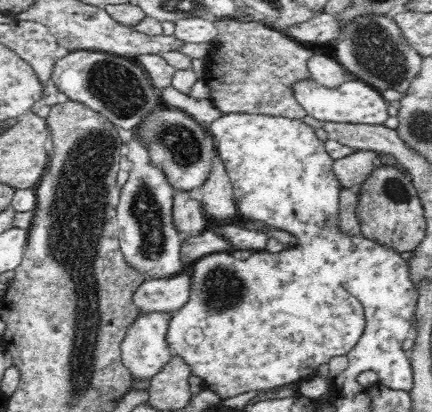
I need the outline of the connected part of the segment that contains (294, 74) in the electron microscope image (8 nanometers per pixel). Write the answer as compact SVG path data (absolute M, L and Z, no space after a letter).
M220 20L215 22L218 34L214 46L204 60L203 80L208 85L209 99L224 114L246 112L247 114L270 114L304 119L309 116L296 99L294 84L302 80L311 80L308 62L314 56L314 48L300 45L293 39L284 37L277 28L270 28L258 22Z

